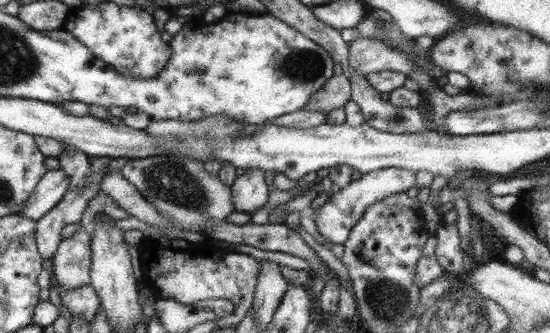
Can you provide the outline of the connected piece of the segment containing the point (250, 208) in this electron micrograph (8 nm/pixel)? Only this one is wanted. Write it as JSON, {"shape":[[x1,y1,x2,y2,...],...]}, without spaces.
{"shape":[[247,168,241,176,235,176,231,192,233,192,233,206,237,208,237,212,249,216,255,210,263,208,265,202,269,200,269,190,263,180,263,170]]}

